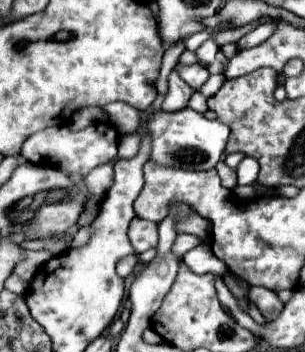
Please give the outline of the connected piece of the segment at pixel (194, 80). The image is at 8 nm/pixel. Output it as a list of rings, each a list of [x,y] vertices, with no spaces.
[[[178,63],[178,65],[176,65],[176,71],[178,71],[178,75],[180,75],[194,91],[198,91],[198,89],[206,83],[206,79],[210,77],[208,69],[200,67],[200,65],[182,65],[182,63]]]

